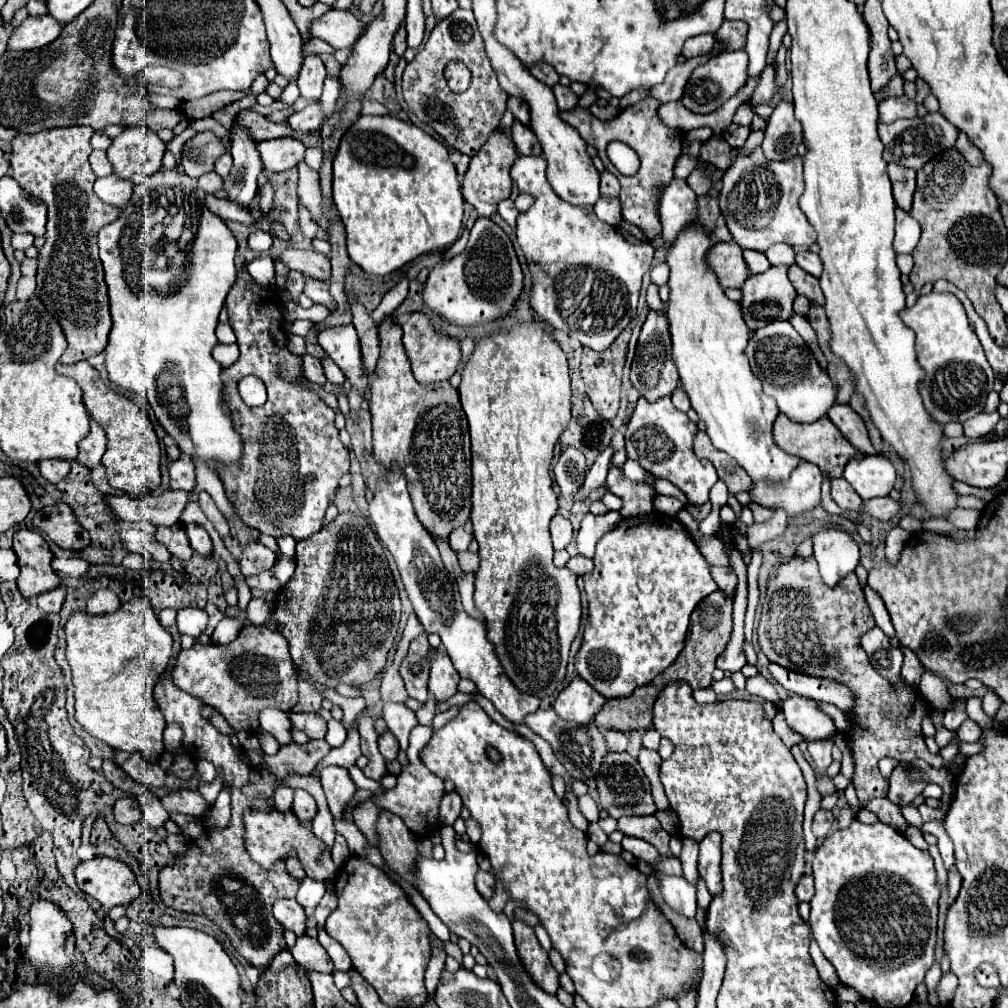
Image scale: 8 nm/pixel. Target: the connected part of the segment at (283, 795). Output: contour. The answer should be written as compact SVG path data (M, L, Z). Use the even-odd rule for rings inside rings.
M277 785L275 793L273 793L273 801L275 801L275 809L285 813L291 809L291 801L293 801L293 789L285 787L285 785Z

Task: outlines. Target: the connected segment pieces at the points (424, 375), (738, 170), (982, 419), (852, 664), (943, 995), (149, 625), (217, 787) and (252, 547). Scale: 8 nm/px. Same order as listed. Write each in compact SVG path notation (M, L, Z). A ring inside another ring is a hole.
M411 313L409 319L401 325L401 329L403 329L403 345L413 367L413 375L421 385L447 381L457 371L457 365L461 359L459 343L449 339L447 335L441 335L429 329L429 317L425 313Z
M761 147L751 155L739 151L733 165L723 175L723 189L719 197L721 213L733 235L733 241L743 249L765 253L775 243L787 243L795 249L815 243L815 229L797 205L803 193L803 161L793 157L789 161L767 161Z
M997 411L995 413L977 413L975 417L971 417L971 421L963 423L965 437L969 437L969 439L983 439L983 437L987 437L995 429L999 419L1001 417L999 417Z
M793 557L779 567L775 577L769 579L757 629L759 645L769 661L795 673L829 679L851 689L855 705L849 713L851 727L843 735L855 759L855 773L851 781L857 789L859 809L863 809L869 799L887 797L889 781L879 771L879 759L893 757L897 761L907 761L923 757L933 767L941 765L941 757L927 751L921 729L923 719L933 711L931 703L905 679L891 683L881 677L871 667L867 653L861 649L859 637L867 633L871 625L875 625L875 621L855 573L849 573L835 589L831 589L821 581L817 561L813 557ZM817 645L823 653L817 653Z
M948 972L941 976L937 986L937 994L941 1004L946 1005L952 1000L957 986L958 979L953 973Z
M147 597L131 599L115 613L89 615L77 611L65 625L65 657L71 667L75 685L75 719L77 723L119 751L139 751L145 759L155 761L163 753L165 719L155 705L153 687L169 661L173 639L161 627L157 613Z
M217 773L217 779L213 783L199 783L199 793L207 801L207 805L213 805L217 795L221 791L221 775Z
M253 541L247 545L247 549L243 551L243 557L239 561L241 571L245 577L253 577L259 575L267 569L271 569L275 563L275 553L269 551L265 545L261 545L259 541Z

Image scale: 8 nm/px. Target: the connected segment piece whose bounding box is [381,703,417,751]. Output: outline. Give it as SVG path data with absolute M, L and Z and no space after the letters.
M385 703L381 717L385 719L391 733L397 737L401 751L407 751L409 731L417 725L415 713L411 709L407 709L403 703Z

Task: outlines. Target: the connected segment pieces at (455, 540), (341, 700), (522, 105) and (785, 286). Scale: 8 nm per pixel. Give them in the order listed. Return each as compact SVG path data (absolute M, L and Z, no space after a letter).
M463 528L455 529L449 536L449 545L454 551L464 551L473 539L473 534L465 531Z
M319 689L319 691L321 691L321 695L323 695L325 699L329 699L331 703L335 703L335 705L339 705L339 707L343 709L343 721L341 721L341 723L343 723L343 727L345 727L347 731L351 731L357 715L359 715L361 709L365 707L365 699L363 699L363 697L357 697L357 699L341 697L335 689L333 689L333 691L329 691L329 689Z
M509 97L507 109L513 113L513 117L517 121L521 121L523 125L529 125L529 109L527 109L527 103L525 101L521 101L517 97Z
M771 267L769 271L761 275L751 275L743 287L743 299L741 299L741 309L743 309L743 319L747 321L747 327L751 331L757 331L773 321L783 321L789 319L793 313L793 301L797 297L789 277L787 277L787 267Z

